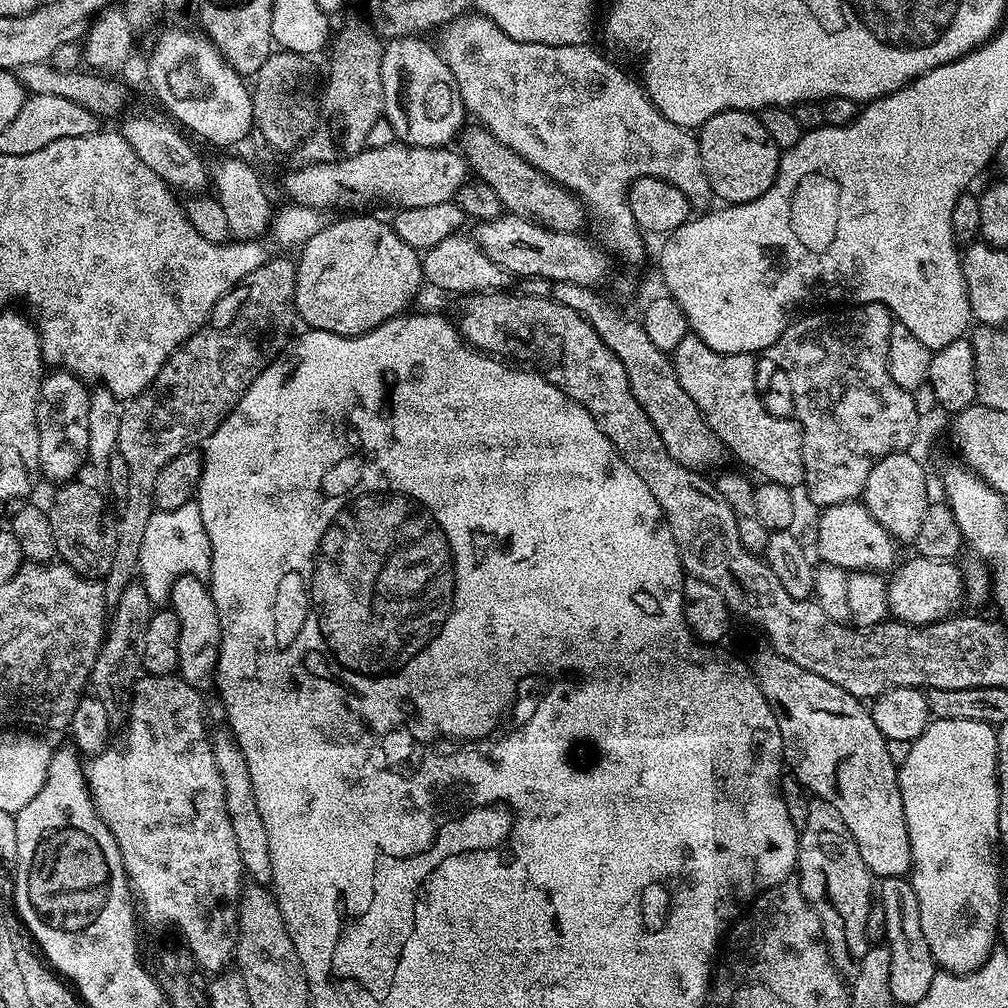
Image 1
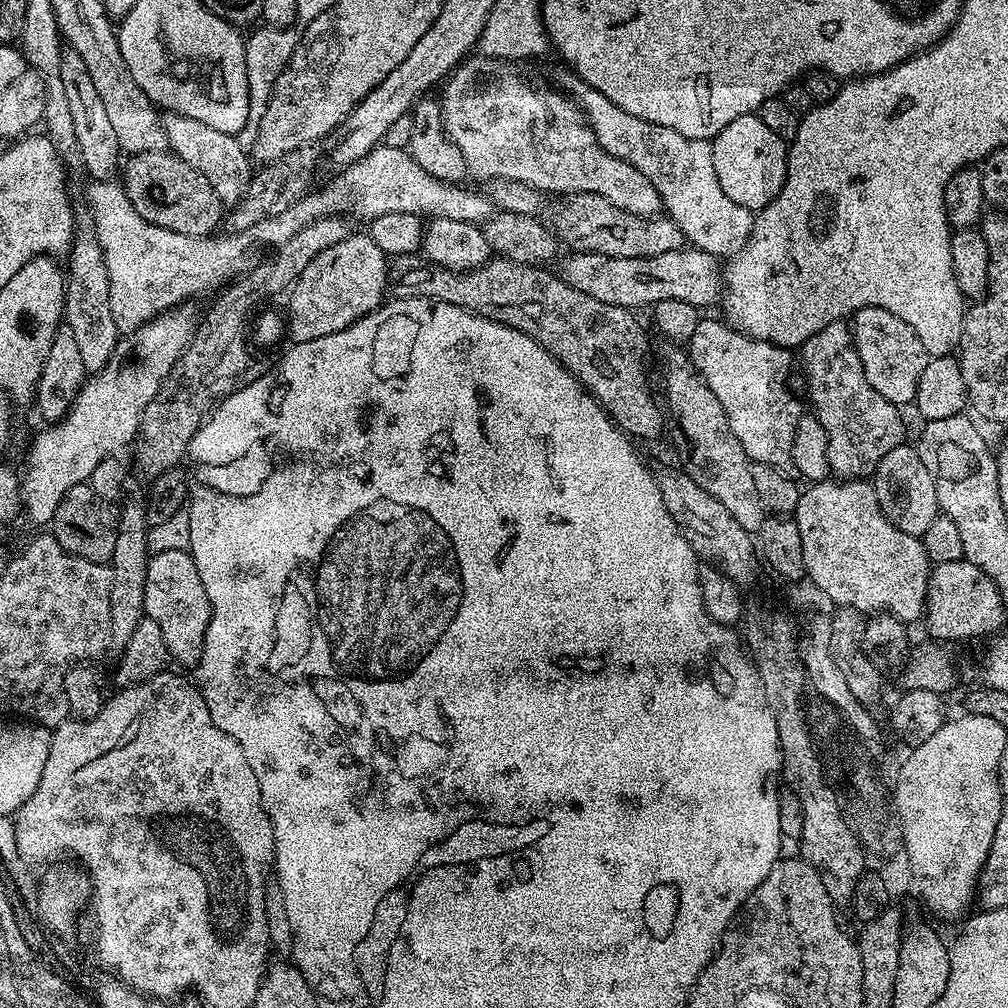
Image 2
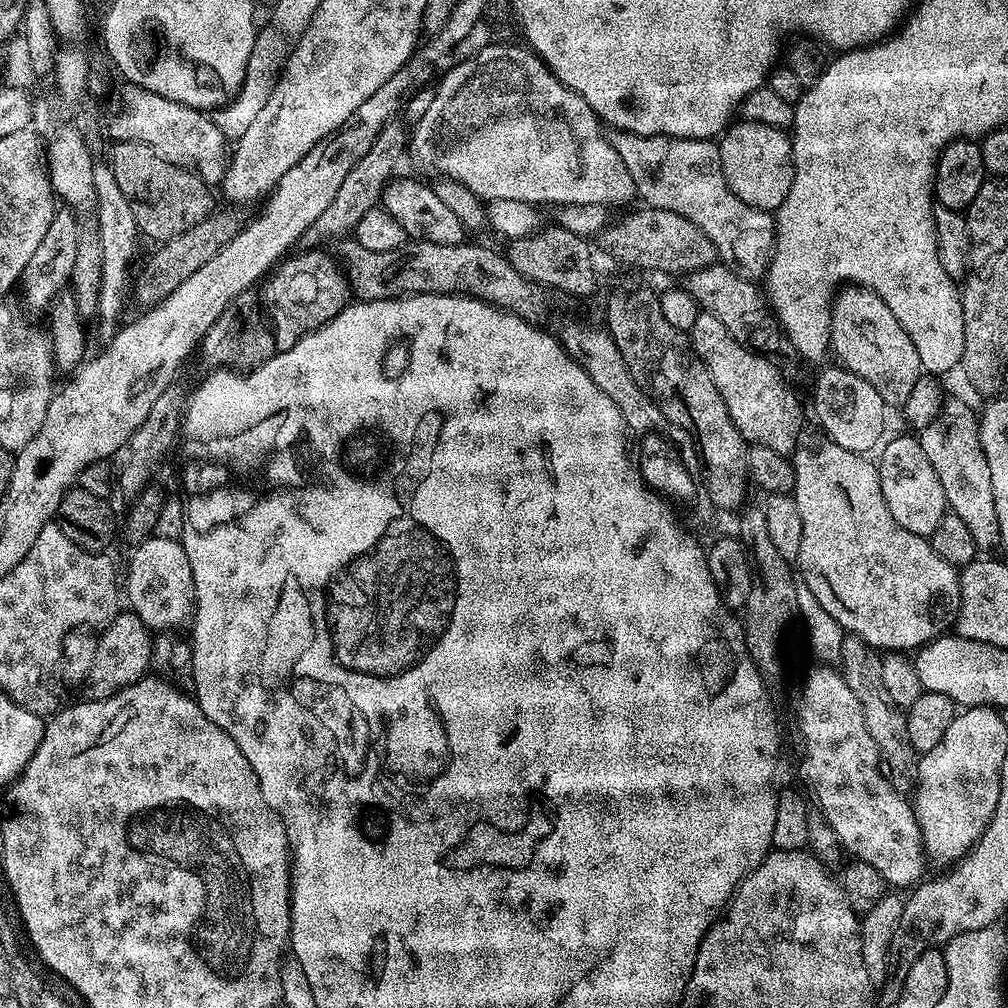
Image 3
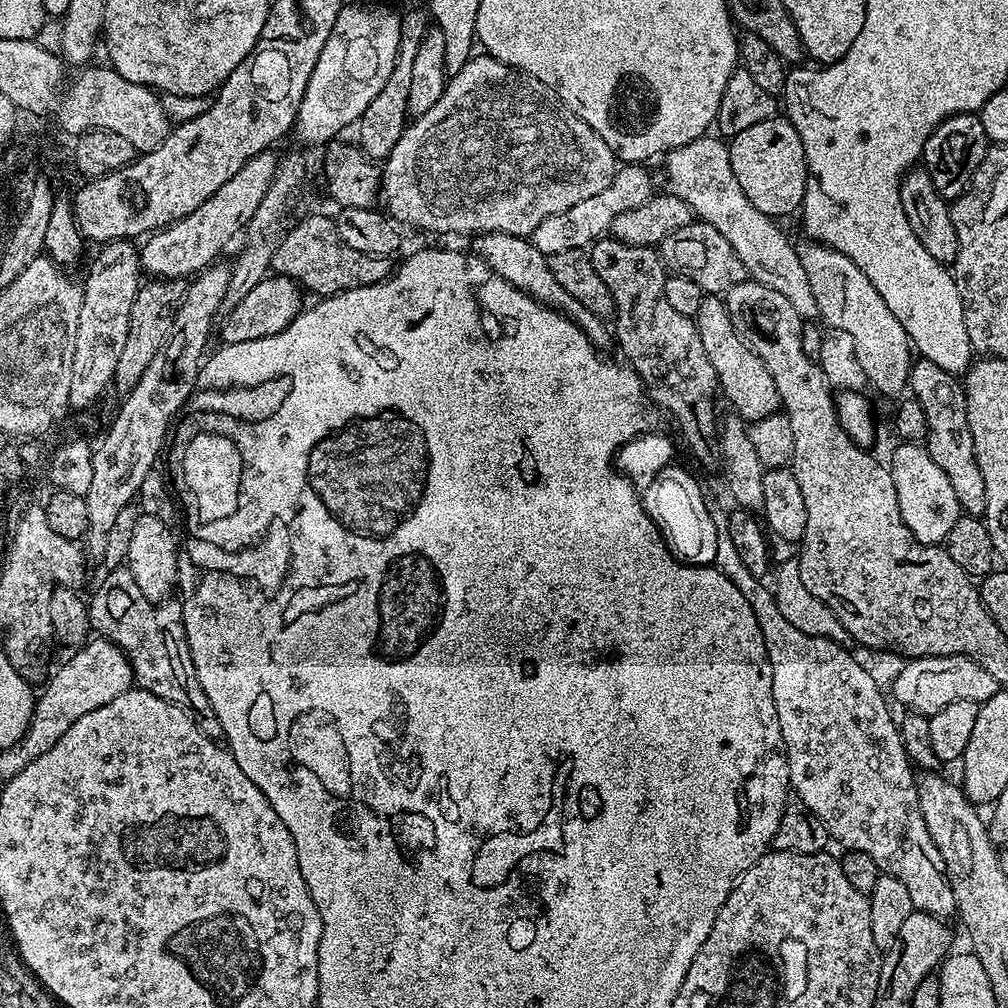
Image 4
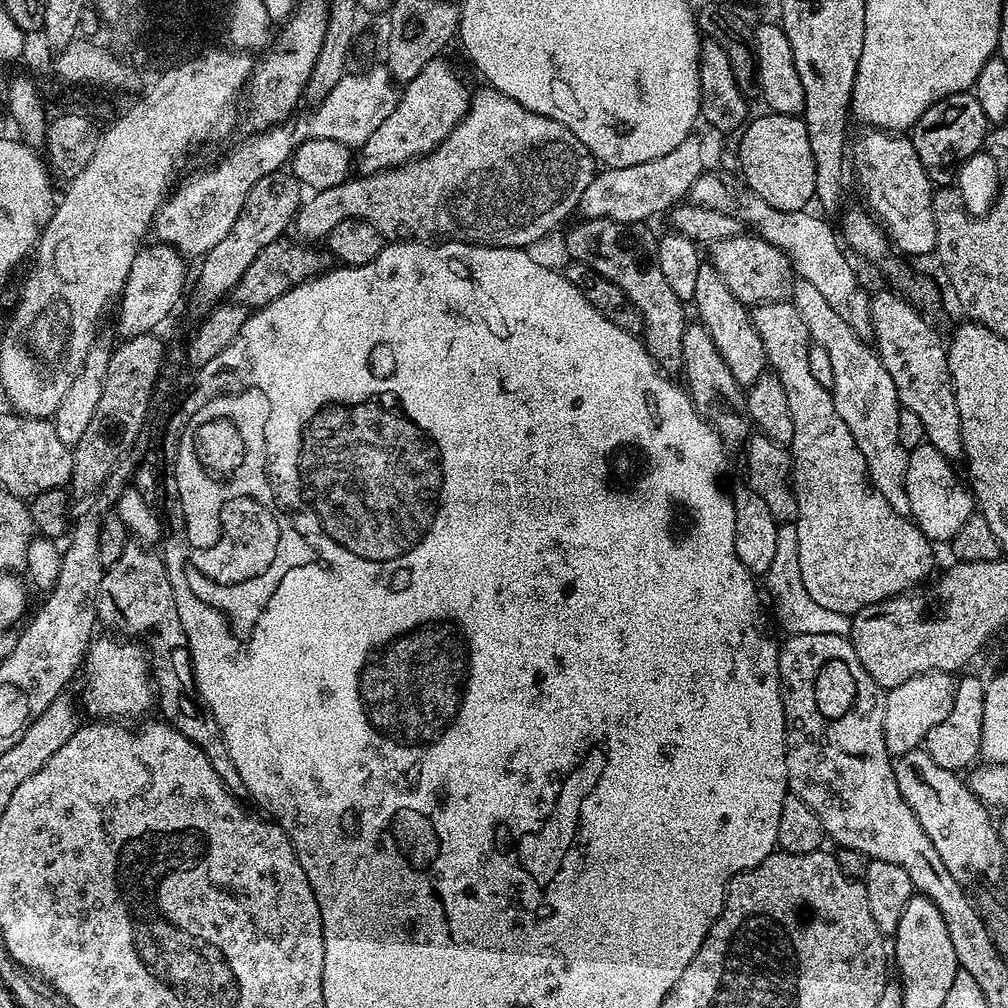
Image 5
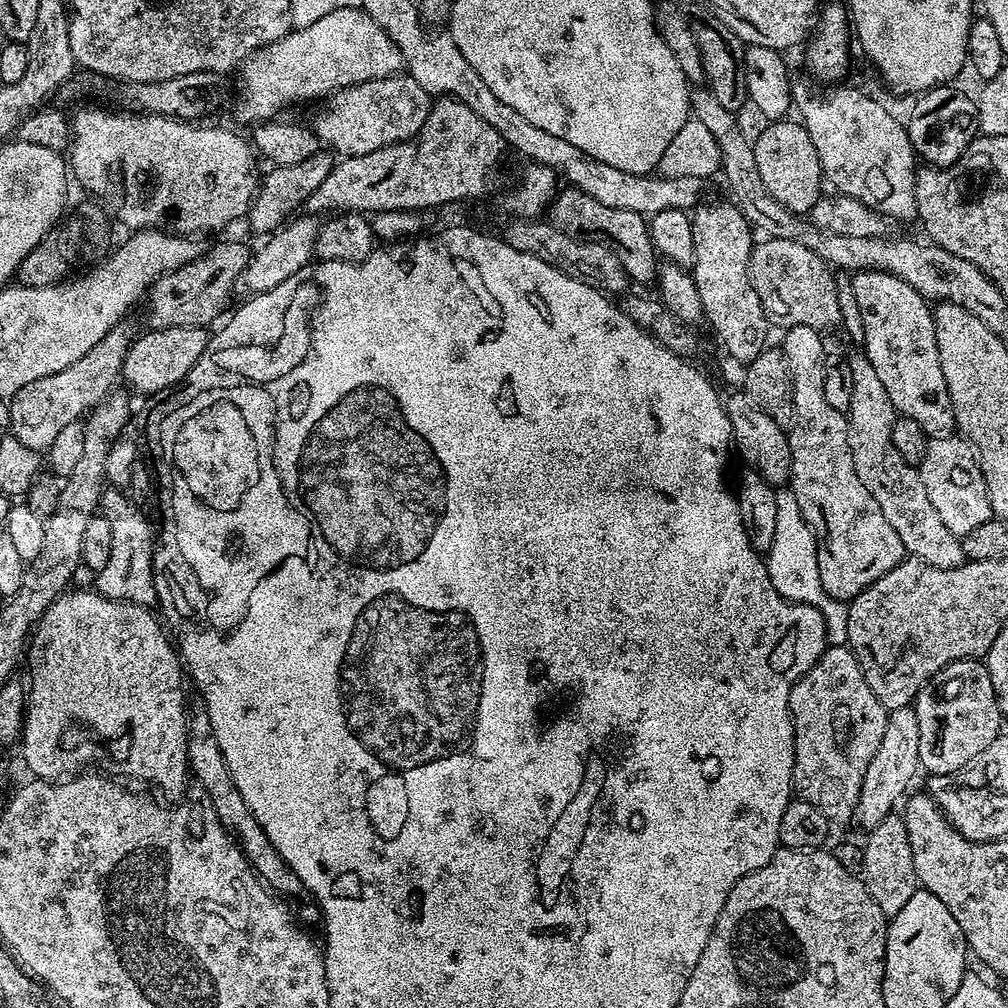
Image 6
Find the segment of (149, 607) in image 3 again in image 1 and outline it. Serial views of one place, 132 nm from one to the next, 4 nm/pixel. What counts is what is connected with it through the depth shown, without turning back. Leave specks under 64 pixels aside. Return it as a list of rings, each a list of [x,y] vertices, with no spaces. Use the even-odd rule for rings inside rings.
[[[180,576],[172,586],[171,611],[178,618],[179,675],[201,690],[211,689],[216,675],[216,660],[220,657],[220,619],[214,606],[209,585],[197,576]]]

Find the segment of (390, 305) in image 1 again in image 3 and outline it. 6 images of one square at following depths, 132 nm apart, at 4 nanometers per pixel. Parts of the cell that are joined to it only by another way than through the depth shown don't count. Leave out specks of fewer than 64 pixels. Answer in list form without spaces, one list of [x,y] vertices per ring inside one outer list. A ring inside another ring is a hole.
[[[320,250],[304,251],[308,252],[301,256],[289,255],[263,285],[262,308],[281,352],[293,348],[306,334],[317,332],[322,325],[329,324],[350,303],[350,289],[337,261],[331,255],[316,252]]]

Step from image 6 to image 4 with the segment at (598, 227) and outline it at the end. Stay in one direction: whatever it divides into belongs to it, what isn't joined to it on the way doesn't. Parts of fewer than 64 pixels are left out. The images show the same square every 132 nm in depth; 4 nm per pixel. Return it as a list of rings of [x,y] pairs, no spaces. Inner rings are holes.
[[[601,238],[591,245],[590,255],[594,270],[613,295],[614,340],[624,351],[623,359],[640,375],[649,401],[676,419],[693,454],[700,460],[711,456],[713,459],[718,448],[718,385],[714,366],[706,358],[695,319],[678,314],[666,298],[666,269],[659,251],[615,238]]]

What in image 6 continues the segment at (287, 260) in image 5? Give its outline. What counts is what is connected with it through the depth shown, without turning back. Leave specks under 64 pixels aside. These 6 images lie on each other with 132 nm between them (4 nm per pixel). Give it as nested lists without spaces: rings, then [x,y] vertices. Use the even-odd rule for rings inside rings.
[[[224,240],[213,248],[212,245],[205,247],[204,253],[194,258],[194,262],[186,262],[186,266],[178,266],[178,270],[159,276],[152,283],[146,296],[148,316],[152,319],[151,327],[204,328],[211,320],[219,321],[229,311],[228,303],[232,300],[232,291],[241,283],[241,276],[246,270],[249,257],[250,248],[247,248],[242,241]]]

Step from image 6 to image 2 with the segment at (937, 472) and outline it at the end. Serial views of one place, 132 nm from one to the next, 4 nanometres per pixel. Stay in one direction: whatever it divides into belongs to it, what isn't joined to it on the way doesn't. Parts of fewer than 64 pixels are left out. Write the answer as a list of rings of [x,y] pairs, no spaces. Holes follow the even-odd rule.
[[[903,442],[877,464],[874,479],[871,481],[872,489],[878,494],[878,502],[886,514],[886,518],[898,530],[906,530],[906,534],[919,536],[926,534],[930,522],[940,512],[938,494],[934,490],[934,478],[926,466],[922,466],[922,458],[911,443]]]

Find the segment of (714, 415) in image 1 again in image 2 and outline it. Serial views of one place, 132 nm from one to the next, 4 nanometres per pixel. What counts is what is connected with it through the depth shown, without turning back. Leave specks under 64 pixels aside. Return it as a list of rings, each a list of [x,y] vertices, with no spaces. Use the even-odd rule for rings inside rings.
[[[701,318],[687,342],[688,357],[706,386],[710,386],[714,398],[718,398],[722,410],[726,410],[726,422],[730,422],[730,430],[742,442],[748,459],[753,464],[787,469],[802,428],[800,400],[788,389],[792,364],[794,368],[793,353],[777,344],[746,336],[720,320]]]

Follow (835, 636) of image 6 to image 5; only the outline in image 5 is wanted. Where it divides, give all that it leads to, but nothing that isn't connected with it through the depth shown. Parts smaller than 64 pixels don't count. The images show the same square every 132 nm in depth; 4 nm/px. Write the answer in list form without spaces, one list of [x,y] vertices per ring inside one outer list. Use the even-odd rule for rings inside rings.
[[[784,522],[780,524],[778,530],[778,551],[774,554],[774,563],[770,565],[770,570],[766,577],[766,583],[768,583],[768,592],[766,588],[766,596],[772,599],[772,608],[776,611],[776,620],[785,628],[785,633],[788,634],[838,634],[839,636],[851,637],[852,635],[852,616],[844,616],[840,612],[834,610],[826,610],[826,606],[818,606],[818,602],[814,602],[814,598],[810,598],[810,594],[806,594],[806,586],[802,586],[802,570],[798,566],[798,534],[796,533],[795,523]]]

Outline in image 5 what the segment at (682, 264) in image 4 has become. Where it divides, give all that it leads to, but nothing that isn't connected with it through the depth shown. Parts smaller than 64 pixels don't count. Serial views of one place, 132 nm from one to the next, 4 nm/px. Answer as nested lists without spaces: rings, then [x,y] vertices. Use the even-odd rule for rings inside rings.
[[[745,234],[719,240],[711,245],[710,262],[718,270],[722,282],[730,286],[730,294],[743,304],[755,306],[772,304],[775,300],[784,300],[791,293],[794,283],[794,271],[788,256],[778,246],[766,242],[761,236]]]

